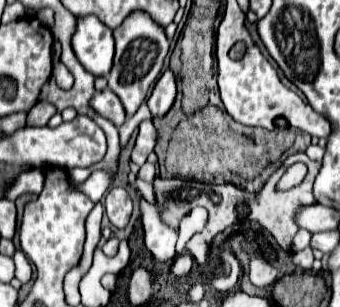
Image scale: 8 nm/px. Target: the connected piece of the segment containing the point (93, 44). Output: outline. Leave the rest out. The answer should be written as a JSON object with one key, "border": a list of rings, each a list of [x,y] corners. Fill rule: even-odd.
{"border":[[[85,16],[85,20],[77,20],[73,50],[83,68],[93,76],[107,76],[113,68],[113,32],[95,16]]]}

